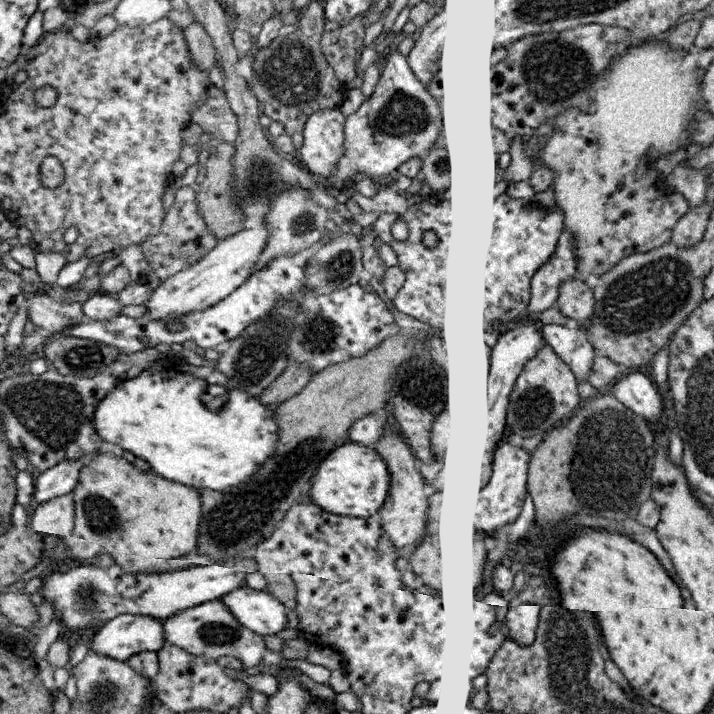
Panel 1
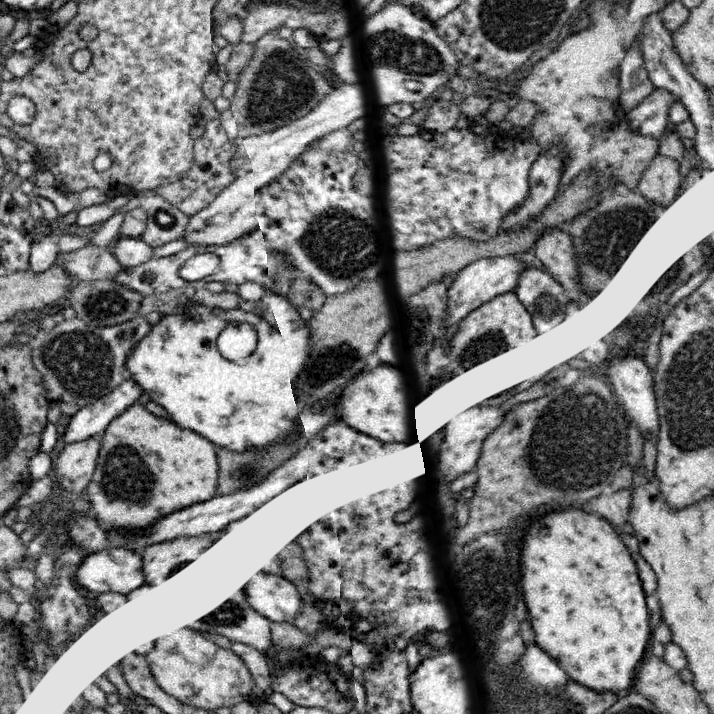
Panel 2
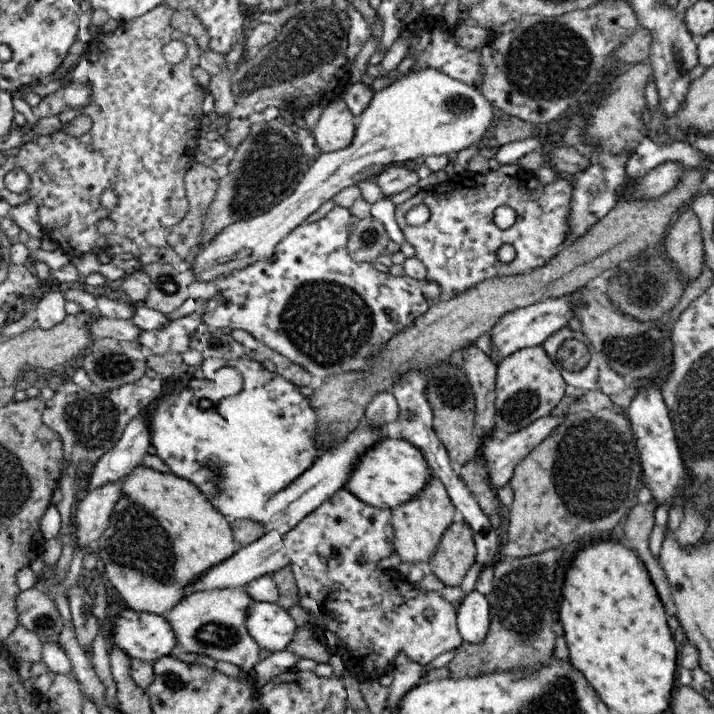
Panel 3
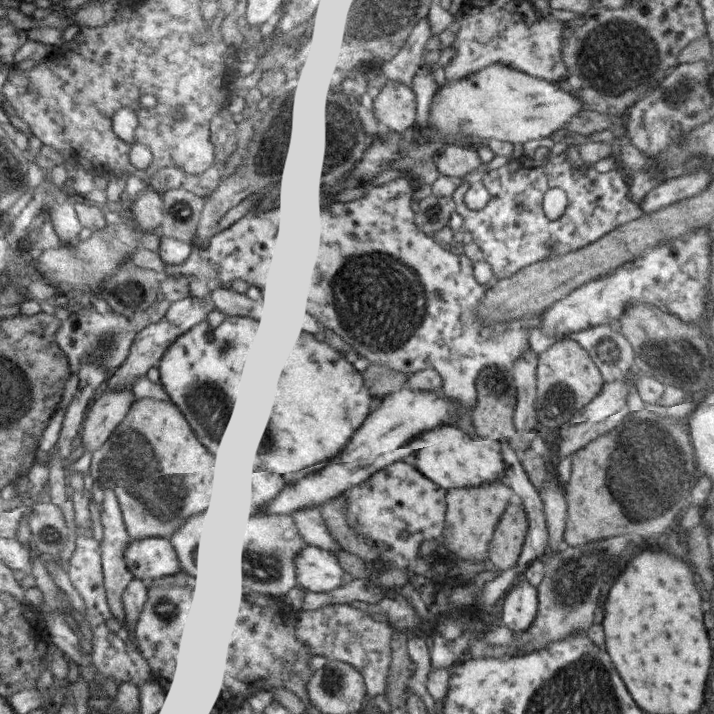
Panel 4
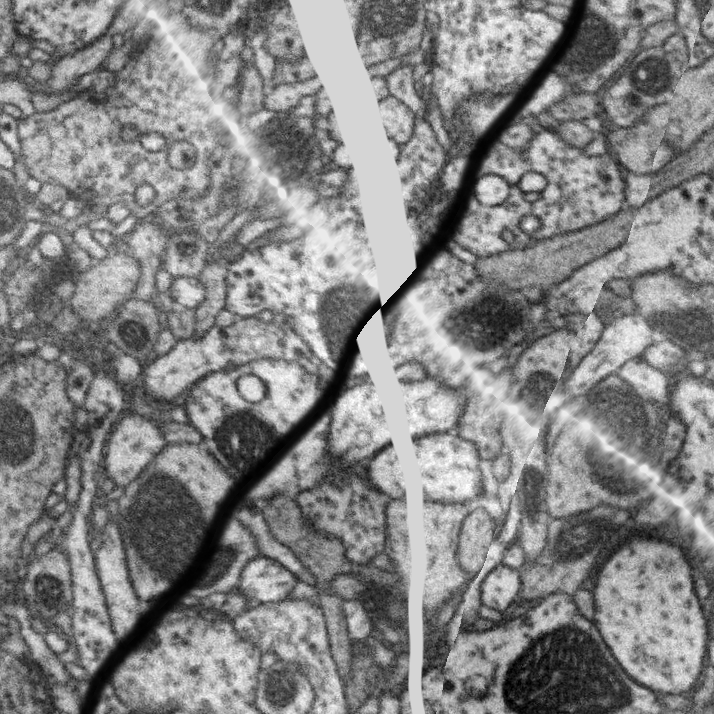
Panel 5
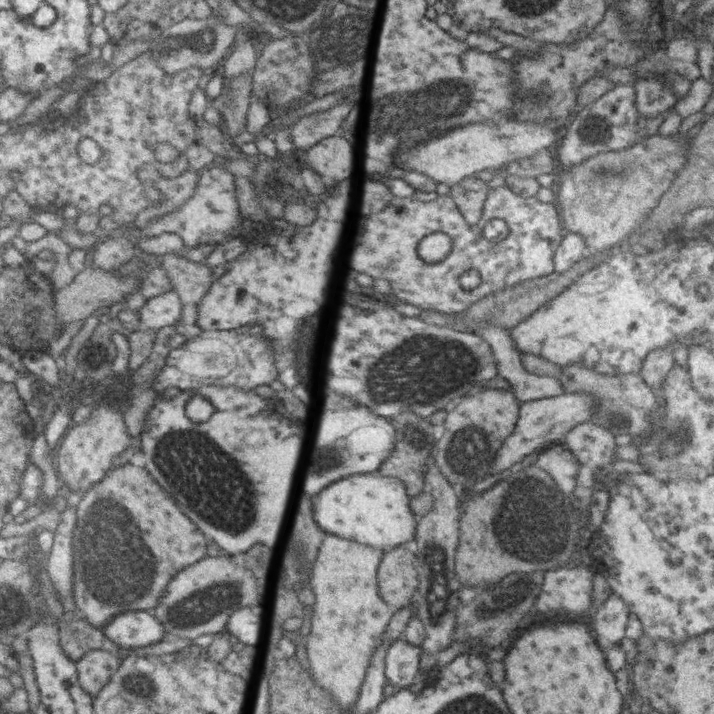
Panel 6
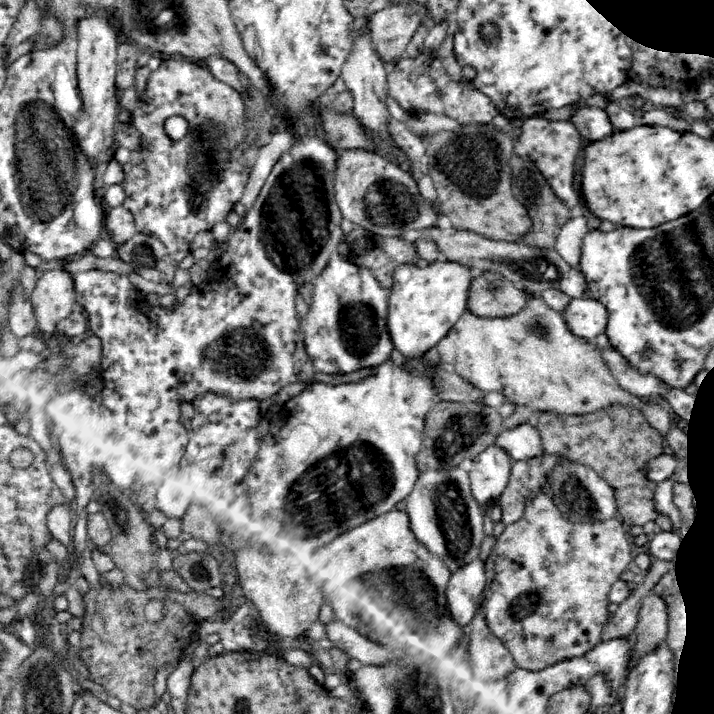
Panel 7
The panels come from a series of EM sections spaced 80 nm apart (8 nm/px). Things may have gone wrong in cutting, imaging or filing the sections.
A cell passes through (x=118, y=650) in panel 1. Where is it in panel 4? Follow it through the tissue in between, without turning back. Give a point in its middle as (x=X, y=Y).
(x=148, y=560)

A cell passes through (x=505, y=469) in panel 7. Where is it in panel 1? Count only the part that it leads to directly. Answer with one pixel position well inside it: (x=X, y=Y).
(x=256, y=610)

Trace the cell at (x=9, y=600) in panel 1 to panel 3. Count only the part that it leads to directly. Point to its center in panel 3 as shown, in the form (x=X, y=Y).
(x=35, y=612)

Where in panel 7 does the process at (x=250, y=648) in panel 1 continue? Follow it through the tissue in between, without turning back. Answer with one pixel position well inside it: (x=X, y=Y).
(x=445, y=517)

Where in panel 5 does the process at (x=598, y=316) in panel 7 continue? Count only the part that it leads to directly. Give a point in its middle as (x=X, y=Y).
(x=499, y=589)

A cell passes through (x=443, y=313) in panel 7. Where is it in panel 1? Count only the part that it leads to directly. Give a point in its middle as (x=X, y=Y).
(x=353, y=480)

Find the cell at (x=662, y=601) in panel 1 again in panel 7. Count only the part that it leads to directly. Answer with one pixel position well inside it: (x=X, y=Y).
(x=646, y=177)

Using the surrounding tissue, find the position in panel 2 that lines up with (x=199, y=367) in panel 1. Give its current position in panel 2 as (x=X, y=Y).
(x=224, y=309)

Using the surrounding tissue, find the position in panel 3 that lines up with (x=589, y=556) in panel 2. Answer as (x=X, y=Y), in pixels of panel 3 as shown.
(x=616, y=577)

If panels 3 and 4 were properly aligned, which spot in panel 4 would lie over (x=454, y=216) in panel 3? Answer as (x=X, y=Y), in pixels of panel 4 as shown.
(x=509, y=201)

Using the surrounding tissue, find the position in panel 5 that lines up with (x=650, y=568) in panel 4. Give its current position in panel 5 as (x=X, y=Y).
(x=636, y=539)

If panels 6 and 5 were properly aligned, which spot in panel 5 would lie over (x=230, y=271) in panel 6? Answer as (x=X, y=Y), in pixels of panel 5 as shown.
(x=255, y=250)

